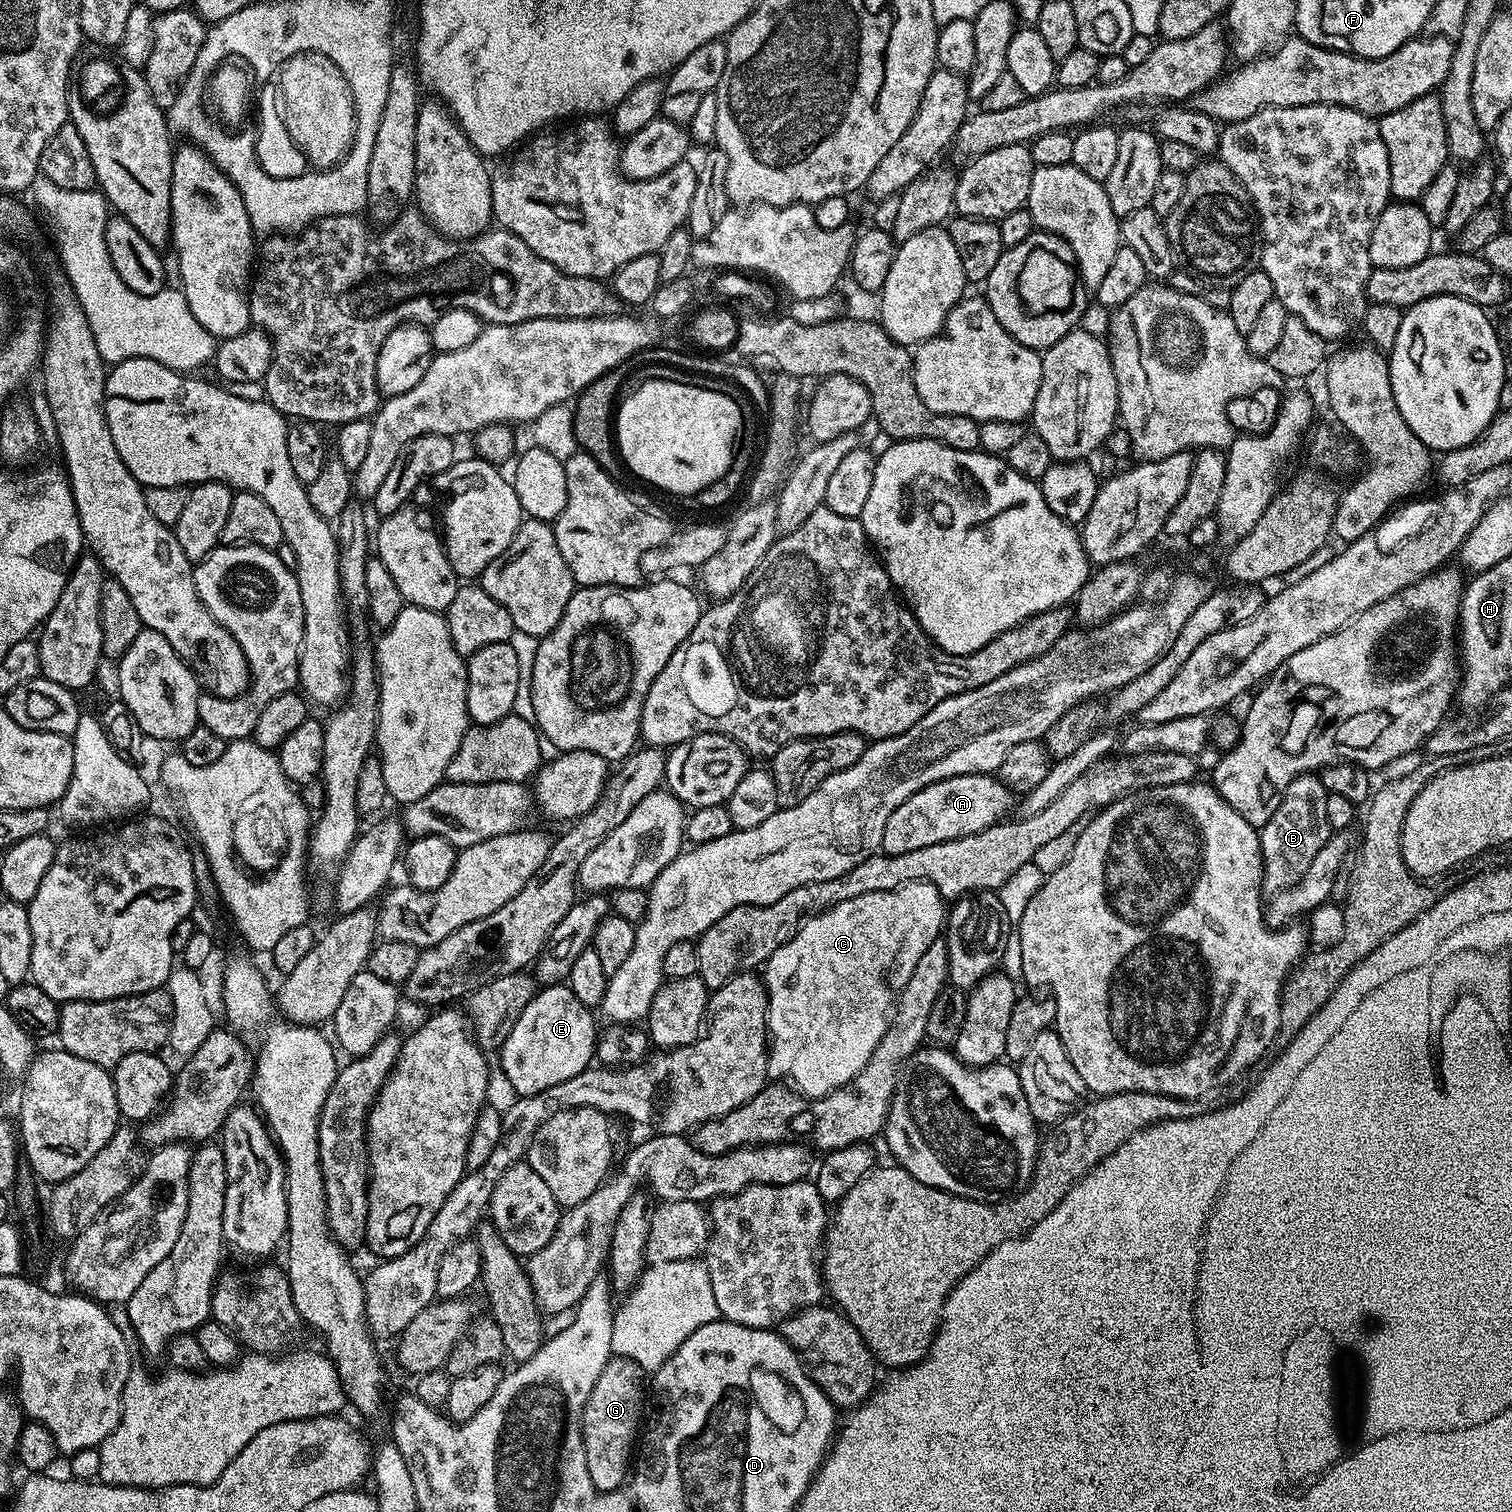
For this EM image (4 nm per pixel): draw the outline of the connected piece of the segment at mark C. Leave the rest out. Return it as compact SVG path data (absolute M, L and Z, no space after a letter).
M915 880L906 882L894 890L878 890L874 894L858 894L858 898L850 898L847 902L838 902L838 906L826 909L822 914L812 916L800 925L797 932L790 937L762 968L764 990L768 994L768 1074L773 1081L783 1082L791 1086L801 1096L819 1098L829 1096L843 1084L849 1084L857 1074L870 1062L870 1054L878 1046L878 1042L886 1034L890 1023L890 1013L897 1003L900 991L910 982L910 974L914 974L914 966L918 966L918 958L930 942L941 939L946 928L946 901L938 894L938 890L930 882Z

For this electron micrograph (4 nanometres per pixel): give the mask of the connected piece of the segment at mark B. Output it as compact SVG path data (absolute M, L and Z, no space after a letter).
M1305 774L1294 778L1290 786L1286 786L1282 802L1278 802L1278 810L1259 829L1260 853L1264 863L1262 892L1265 897L1275 898L1280 893L1290 890L1310 870L1310 862L1318 855L1318 850L1326 846L1330 829L1326 822L1326 798L1328 791L1319 775Z

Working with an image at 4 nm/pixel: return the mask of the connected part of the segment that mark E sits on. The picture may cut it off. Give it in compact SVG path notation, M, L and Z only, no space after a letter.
M567 983L541 987L524 1007L504 1043L498 1049L500 1068L516 1096L542 1094L566 1078L582 1074L596 1055L598 1027L593 1009L588 1008L568 989Z

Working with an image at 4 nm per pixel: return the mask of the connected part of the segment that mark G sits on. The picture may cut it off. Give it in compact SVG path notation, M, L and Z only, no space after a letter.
M613 1356L606 1362L594 1390L590 1390L584 1411L584 1445L590 1478L597 1493L618 1492L625 1487L642 1427L642 1413L646 1401L646 1373L638 1362L622 1356Z

